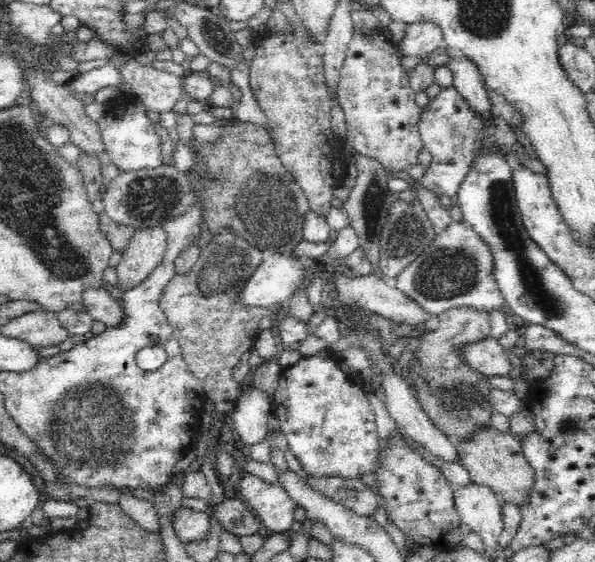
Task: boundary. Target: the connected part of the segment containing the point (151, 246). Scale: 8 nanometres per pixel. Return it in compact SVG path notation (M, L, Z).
M163 226L136 230L122 258L115 266L117 288L124 291L137 287L163 261L167 249L167 232Z

